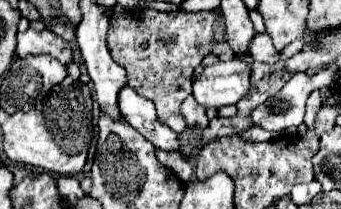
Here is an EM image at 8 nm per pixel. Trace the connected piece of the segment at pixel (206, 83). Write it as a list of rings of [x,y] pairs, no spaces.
[[[242,59],[218,61],[204,67],[202,75],[194,81],[192,95],[202,107],[236,105],[250,89],[250,65]]]

